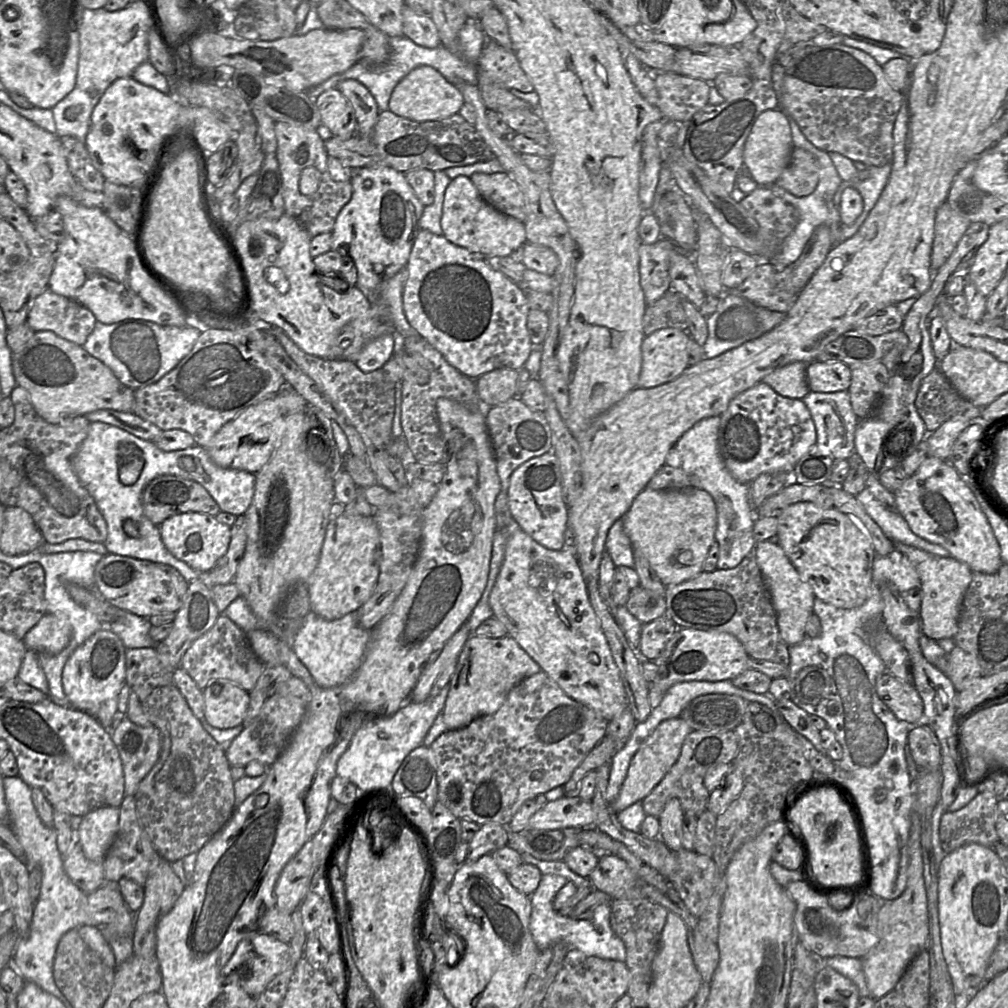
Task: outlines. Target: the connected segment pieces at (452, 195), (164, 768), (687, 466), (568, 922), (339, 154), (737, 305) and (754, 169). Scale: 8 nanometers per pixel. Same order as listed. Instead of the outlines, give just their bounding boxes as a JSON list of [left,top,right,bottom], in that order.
[[440,177,526,257],[134,683,246,863],[665,416,756,569],[530,874,625,962],[324,110,496,174],[703,294,785,359],[743,109,794,187]]

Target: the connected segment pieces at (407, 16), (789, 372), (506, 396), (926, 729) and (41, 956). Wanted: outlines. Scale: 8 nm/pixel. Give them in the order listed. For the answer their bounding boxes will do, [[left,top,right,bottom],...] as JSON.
[[403,6,440,48],[762,361,809,399],[475,368,518,408],[906,725,941,770],[2,776,101,1001]]

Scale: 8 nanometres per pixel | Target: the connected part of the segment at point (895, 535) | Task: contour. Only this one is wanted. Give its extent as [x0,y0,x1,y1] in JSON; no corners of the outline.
[856,488,950,557]

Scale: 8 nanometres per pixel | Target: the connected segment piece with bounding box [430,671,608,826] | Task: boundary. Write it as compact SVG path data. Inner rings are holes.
M540 671L525 678L514 686L506 696L502 706L493 714L474 719L465 727L442 733L430 746L435 762L438 783L438 800L446 806L458 819L467 819L480 825L487 823L507 826L521 805L528 799L545 794L556 787L562 787L571 778L574 770L586 755L607 734L608 721L591 708L568 696L548 674Z

